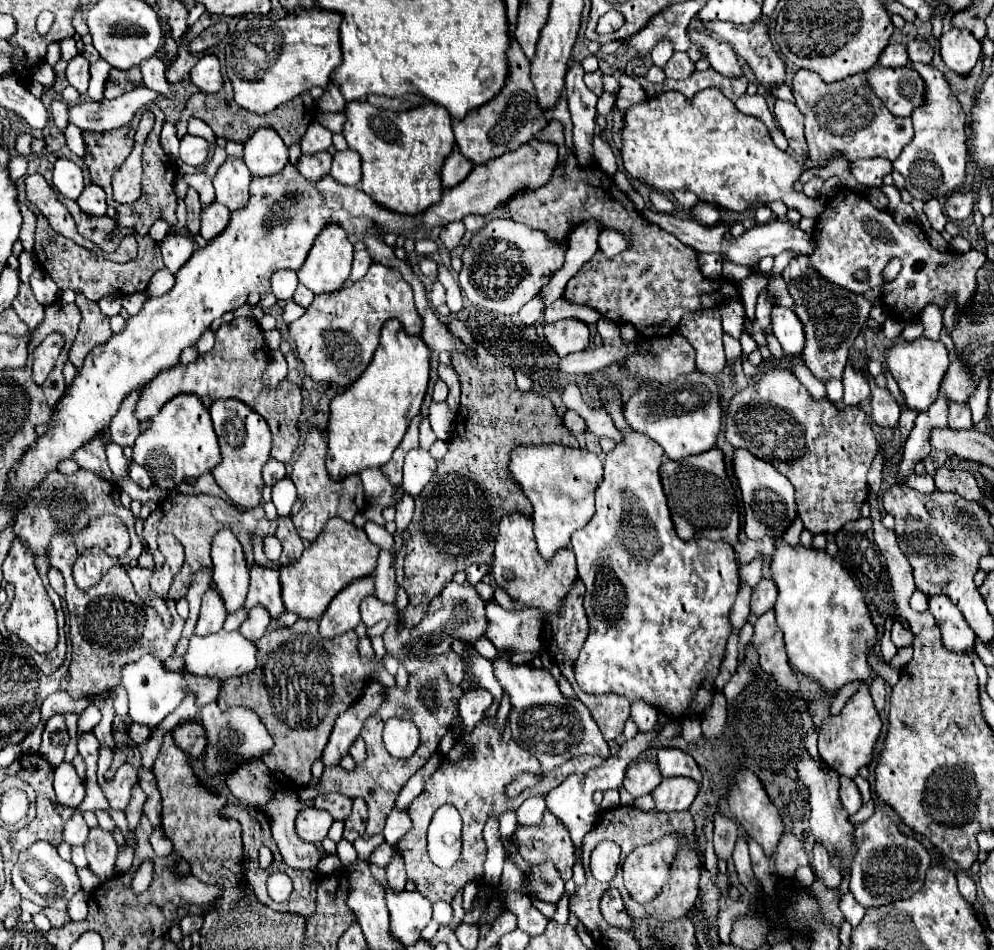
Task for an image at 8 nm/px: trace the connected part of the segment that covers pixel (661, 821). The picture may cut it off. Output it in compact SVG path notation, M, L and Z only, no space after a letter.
M620 806L620 808L606 810L606 812L602 812L596 828L590 830L584 838L584 864L588 866L588 858L590 858L592 850L602 840L616 840L616 844L621 848L621 862L623 862L634 848L650 844L654 840L654 836L662 838L664 834L670 834L670 832L678 832L686 840L688 840L688 836L694 836L694 822L692 822L690 810L686 810L686 812L668 812L668 814L664 814L664 812L644 812L636 806Z

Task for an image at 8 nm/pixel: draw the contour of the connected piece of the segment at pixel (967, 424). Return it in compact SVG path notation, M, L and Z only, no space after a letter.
M948 402L948 426L962 430L962 428L972 428L972 418L970 418L970 408L968 404L958 404L958 402Z

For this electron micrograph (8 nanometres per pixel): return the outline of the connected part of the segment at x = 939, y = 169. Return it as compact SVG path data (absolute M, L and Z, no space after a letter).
M912 62L912 68L920 72L926 84L926 98L922 106L914 108L912 122L914 122L914 138L898 160L894 160L894 168L906 178L906 190L912 196L918 196L916 190L926 190L930 196L944 200L950 192L956 192L964 184L964 170L968 164L968 150L966 150L966 114L952 92L950 84L946 82L940 70L934 70L930 64Z

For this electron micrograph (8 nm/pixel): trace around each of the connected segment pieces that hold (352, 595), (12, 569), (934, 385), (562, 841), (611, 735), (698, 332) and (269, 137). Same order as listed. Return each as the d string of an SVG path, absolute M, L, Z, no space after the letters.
M374 576L360 578L354 584L346 586L328 606L320 618L320 636L334 638L348 630L354 630L360 624L360 600L374 592Z
M14 538L12 548L10 548L10 552L2 564L2 574L4 574L4 580L14 584L14 588L16 588L16 596L12 600L12 606L4 616L6 628L12 634L16 634L20 640L24 640L28 646L32 646L36 652L40 652L40 654L52 652L56 642L58 642L56 612L54 612L54 606L52 606L46 590L42 588L42 580L34 568L32 552L18 538Z
M918 338L914 342L898 342L892 344L886 350L886 370L894 376L898 382L904 402L908 408L924 412L936 398L940 390L940 382L944 378L944 372L948 368L948 350L940 340L928 340L928 338Z
M544 810L538 824L518 826L512 838L518 852L530 866L542 866L550 860L558 868L564 882L572 878L574 844L562 820L558 820L550 810Z
M564 666L562 674L566 676L566 680L570 682L570 686L574 688L574 692L578 694L578 698L586 704L586 708L590 710L592 718L596 720L604 740L614 740L622 734L624 730L624 722L630 718L630 702L622 696L614 696L614 694L604 694L604 696L588 696L586 692L582 692L578 688L578 684L574 682L572 672Z
M710 308L710 312L696 312L696 316L684 316L682 324L678 324L678 334L682 334L694 346L696 368L700 372L714 374L726 366L720 308Z
M258 128L244 144L244 162L256 176L274 176L288 164L288 148L272 128Z

